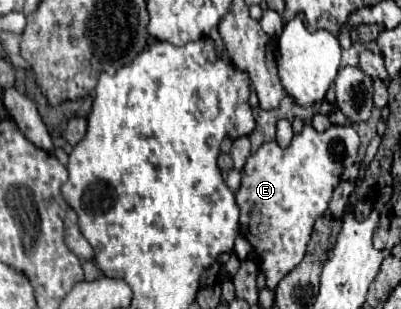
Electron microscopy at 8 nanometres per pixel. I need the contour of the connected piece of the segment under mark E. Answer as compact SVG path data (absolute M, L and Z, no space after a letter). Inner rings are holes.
M307 125L293 137L289 147L281 149L277 141L263 143L259 151L247 159L241 171L241 189L235 195L241 209L239 225L243 237L255 247L259 269L267 277L267 289L275 289L303 259L315 217L327 213L331 193L343 169L355 163L357 149L359 135L353 125L331 125L323 133Z

